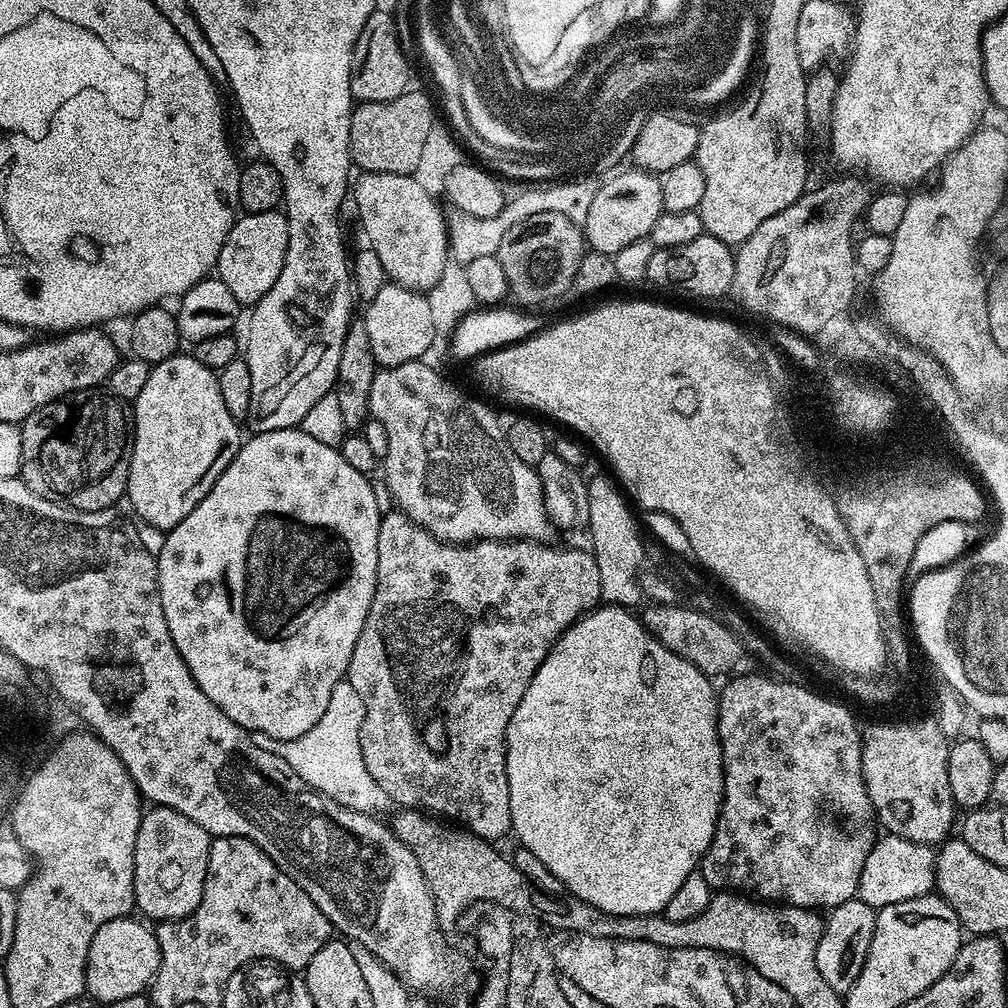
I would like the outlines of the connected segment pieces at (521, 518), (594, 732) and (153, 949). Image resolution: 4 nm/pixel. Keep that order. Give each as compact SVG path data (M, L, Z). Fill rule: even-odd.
M423 359L411 360L405 364L399 364L393 368L380 368L374 378L374 386L370 386L370 406L368 411L371 419L382 422L386 426L386 438L390 438L388 453L382 458L382 472L384 468L384 480L388 483L388 492L397 509L405 512L420 528L425 528L431 536L437 536L439 540L450 544L471 544L478 540L534 540L537 542L548 542L553 538L554 525L547 516L544 509L543 490L539 482L539 474L535 467L527 465L521 459L516 458L507 446L505 440L505 429L496 421L496 416L480 400L459 392L448 380L443 380L430 365L424 364Z
M597 606L588 615L580 617L576 623L569 626L560 635L556 645L552 648L552 653L545 658L542 666L538 666L538 670L534 674L530 686L526 686L526 694L522 694L522 702L518 702L518 710L514 710L514 718L510 718L506 730L506 742L508 743L506 778L510 786L510 818L512 819L512 832L520 839L518 841L519 847L530 850L530 854L534 854L534 858L539 858L546 866L546 870L550 870L550 874L554 874L554 878L558 878L576 900L583 901L595 908L601 908L603 912L608 912L611 916L654 916L663 913L666 902L670 902L670 898L674 898L678 886L682 886L684 879L690 878L690 874L699 869L700 861L704 859L706 850L716 833L716 823L720 817L720 807L724 801L724 759L722 758L720 735L716 725L717 689L715 687L712 689L713 681L702 670L698 670L698 666L686 662L686 658L678 658L678 654L674 654L674 650L662 646L662 642L658 642L658 638L654 638L649 632L643 619L637 613L635 616L634 613L636 612L627 607Z
M126 915L114 922L106 922L106 926L94 934L94 942L90 942L84 987L89 997L92 995L101 1000L101 1005L141 995L156 978L160 965L156 933L143 919L132 919L131 915Z

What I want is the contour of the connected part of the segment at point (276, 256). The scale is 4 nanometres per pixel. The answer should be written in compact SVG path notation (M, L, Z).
M283 211L250 212L241 215L232 225L230 234L226 234L226 242L222 242L222 250L216 259L215 275L226 282L230 294L241 306L255 305L257 300L278 282L278 274L282 274L282 262L286 262L288 249L288 220Z

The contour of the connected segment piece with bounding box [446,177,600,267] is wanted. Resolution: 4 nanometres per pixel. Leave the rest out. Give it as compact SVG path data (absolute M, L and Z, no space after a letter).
M590 177L570 182L557 182L547 186L534 186L531 187L534 188L532 190L524 190L513 199L511 197L505 203L503 210L494 217L486 219L474 218L472 215L453 209L446 218L449 259L458 265L467 267L475 259L496 255L498 246L502 244L502 239L509 230L534 214L560 214L582 226L586 220L587 211L594 202L594 195L597 193L599 185L599 181L595 177Z

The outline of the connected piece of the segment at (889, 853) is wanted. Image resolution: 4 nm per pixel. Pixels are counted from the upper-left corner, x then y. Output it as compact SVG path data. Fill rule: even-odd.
M891 834L881 837L873 843L870 854L866 854L866 866L862 866L858 882L858 899L879 910L894 906L894 902L929 895L936 887L937 849L931 844L910 842Z

